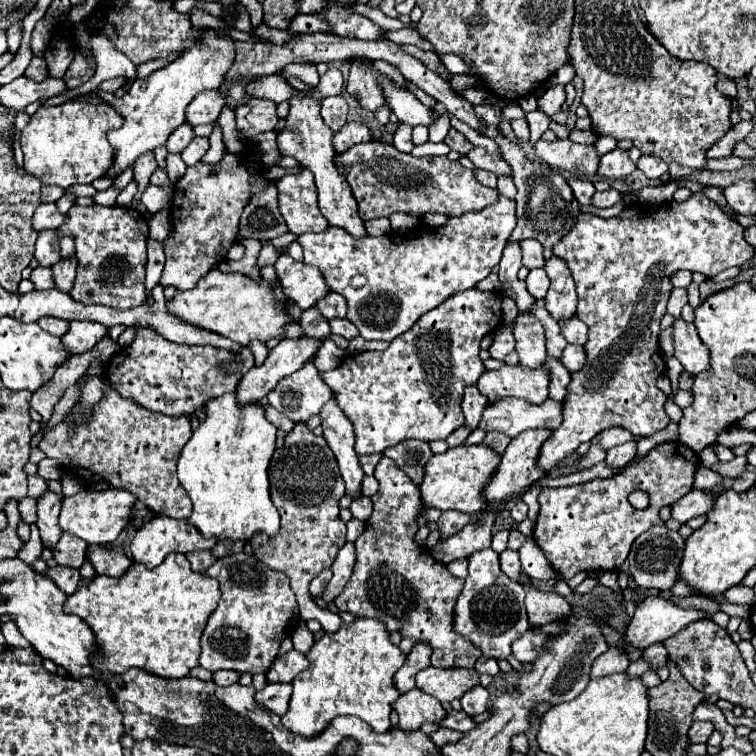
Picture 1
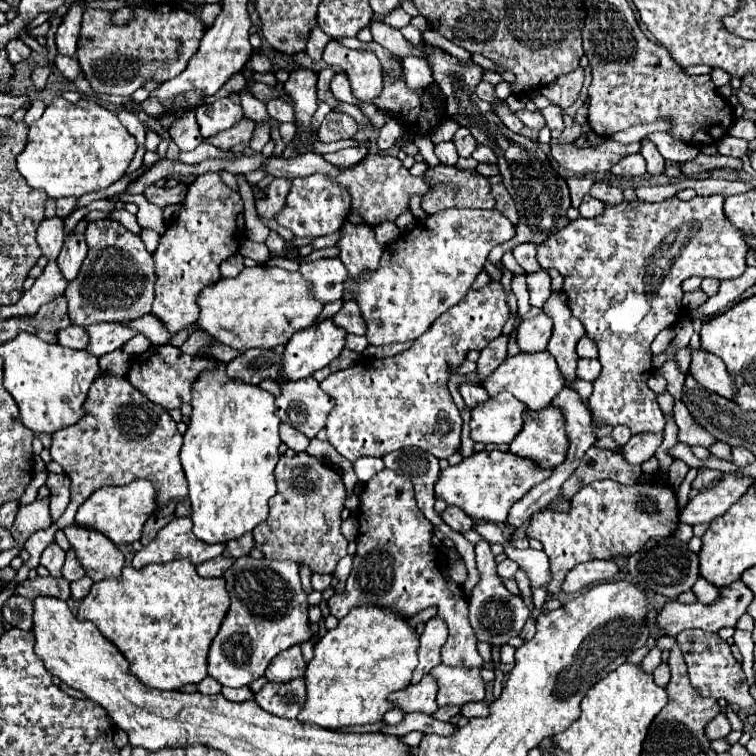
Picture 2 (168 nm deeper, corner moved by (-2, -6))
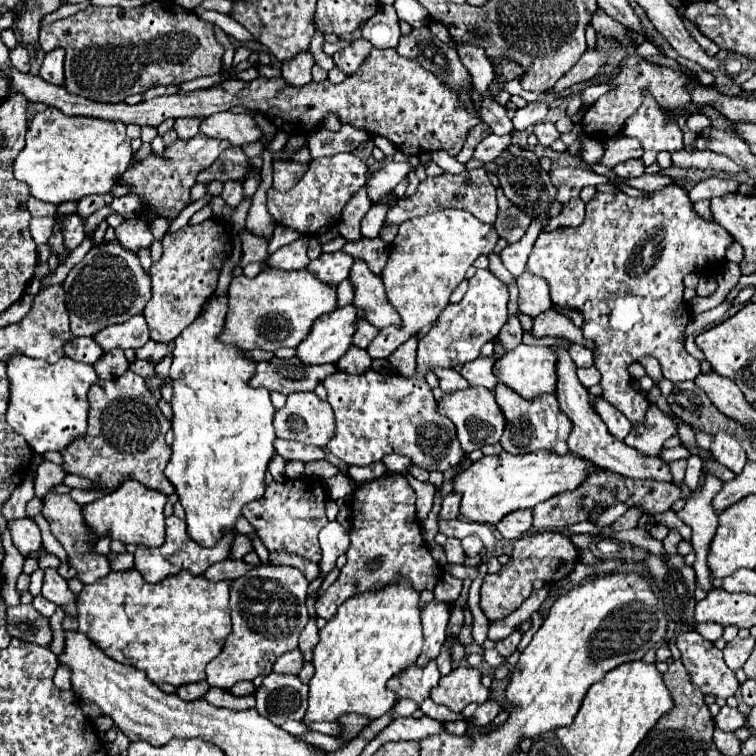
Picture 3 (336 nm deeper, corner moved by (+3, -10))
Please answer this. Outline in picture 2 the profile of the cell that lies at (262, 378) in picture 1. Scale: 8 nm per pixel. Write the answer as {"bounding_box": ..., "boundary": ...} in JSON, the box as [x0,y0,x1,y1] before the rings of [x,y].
{"bounding_box":[282,319,348,381],"boundary":[[[332,319],[300,329],[286,345],[282,377],[296,381],[326,367],[344,349],[346,335],[348,333],[342,327],[336,327]]]}

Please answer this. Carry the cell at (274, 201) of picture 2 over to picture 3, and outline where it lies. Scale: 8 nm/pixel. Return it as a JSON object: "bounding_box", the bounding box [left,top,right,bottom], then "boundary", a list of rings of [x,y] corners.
{"bounding_box":[273,161,307,193],"boundary":[[[273,161],[273,189],[287,193],[307,171],[307,165],[293,161]]]}

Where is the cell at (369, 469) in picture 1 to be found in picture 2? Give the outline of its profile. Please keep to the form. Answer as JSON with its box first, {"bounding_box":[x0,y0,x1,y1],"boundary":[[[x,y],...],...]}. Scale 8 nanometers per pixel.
{"bounding_box":[354,457,384,483],"boundary":[[[360,457],[354,463],[354,471],[358,475],[358,481],[362,483],[366,483],[372,475],[376,475],[382,469],[384,469],[384,461],[380,457]]]}

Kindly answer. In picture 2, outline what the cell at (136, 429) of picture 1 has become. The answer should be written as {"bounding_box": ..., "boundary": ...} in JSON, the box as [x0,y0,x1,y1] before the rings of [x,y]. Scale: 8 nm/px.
{"bounding_box":[50,373,188,529],"boundary":[[[104,373],[104,377],[100,375],[92,383],[84,409],[86,415],[76,425],[52,435],[50,455],[70,477],[70,503],[56,521],[58,529],[72,523],[78,507],[94,491],[106,485],[128,485],[134,479],[148,479],[160,493],[158,503],[162,507],[168,505],[170,499],[182,499],[188,495],[186,477],[178,459],[182,435],[164,407],[144,399],[144,393],[136,391],[126,377]]]}

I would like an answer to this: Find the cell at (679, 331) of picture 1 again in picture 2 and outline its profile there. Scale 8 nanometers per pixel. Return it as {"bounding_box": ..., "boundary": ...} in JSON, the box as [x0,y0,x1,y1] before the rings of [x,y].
{"bounding_box":[692,349,736,399],"boundary":[[[692,349],[692,377],[706,389],[722,395],[722,397],[728,397],[728,399],[734,399],[736,397],[736,385],[732,381],[732,377],[728,375],[724,363],[720,357],[716,355],[710,355],[706,351],[696,351]]]}

